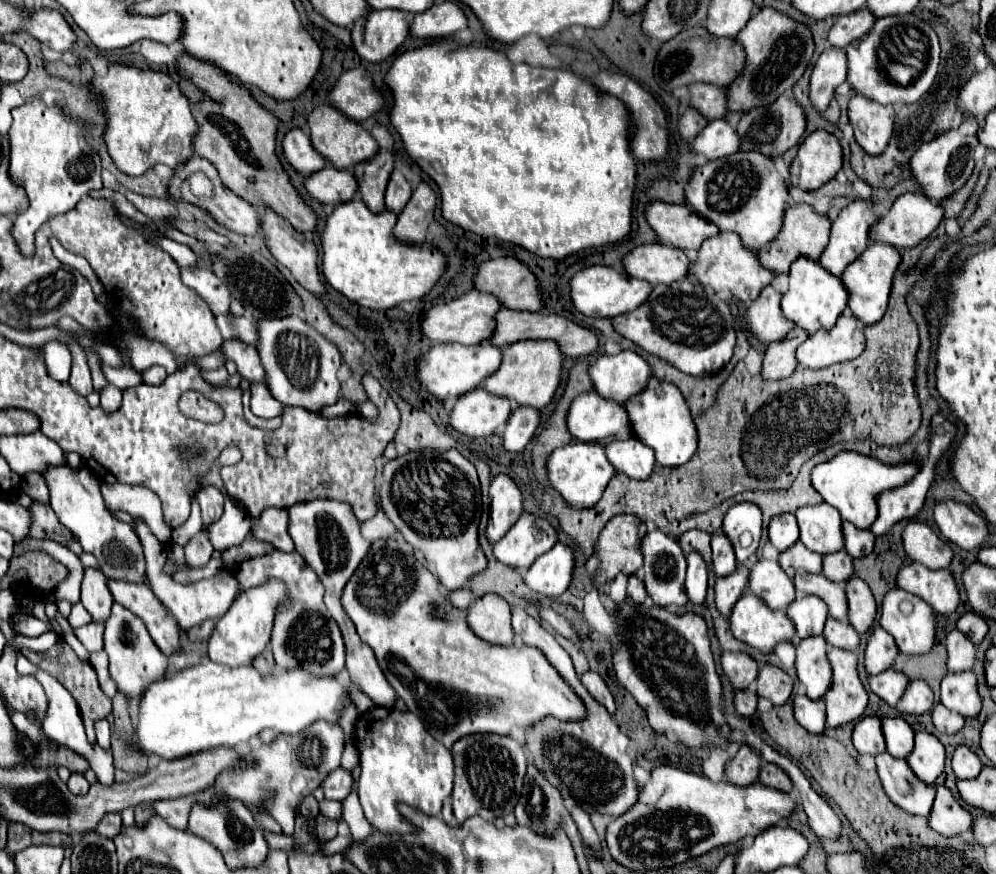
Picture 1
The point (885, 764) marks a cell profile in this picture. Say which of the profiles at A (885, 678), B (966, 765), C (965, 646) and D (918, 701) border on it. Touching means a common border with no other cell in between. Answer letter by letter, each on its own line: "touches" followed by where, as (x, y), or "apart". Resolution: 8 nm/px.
A: apart
B: apart
C: apart
D: apart

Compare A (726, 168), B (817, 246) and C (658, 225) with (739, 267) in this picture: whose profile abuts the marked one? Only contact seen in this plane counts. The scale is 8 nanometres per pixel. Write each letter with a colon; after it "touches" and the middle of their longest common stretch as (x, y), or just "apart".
A: touches (739, 239)
B: touches (762, 265)
C: touches (704, 240)

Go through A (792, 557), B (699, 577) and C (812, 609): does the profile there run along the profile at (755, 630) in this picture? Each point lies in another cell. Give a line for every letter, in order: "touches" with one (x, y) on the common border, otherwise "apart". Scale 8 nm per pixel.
A: apart
B: apart
C: touches (791, 621)

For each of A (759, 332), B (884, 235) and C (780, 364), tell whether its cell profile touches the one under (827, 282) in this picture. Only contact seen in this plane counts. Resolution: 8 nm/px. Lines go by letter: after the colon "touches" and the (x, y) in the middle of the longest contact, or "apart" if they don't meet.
A: touches (782, 314)
B: apart
C: touches (802, 330)

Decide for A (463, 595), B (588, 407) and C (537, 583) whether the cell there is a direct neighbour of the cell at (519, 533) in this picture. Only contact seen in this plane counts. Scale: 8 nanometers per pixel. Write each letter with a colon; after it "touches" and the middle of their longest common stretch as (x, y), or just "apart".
A: apart
B: apart
C: touches (539, 556)

